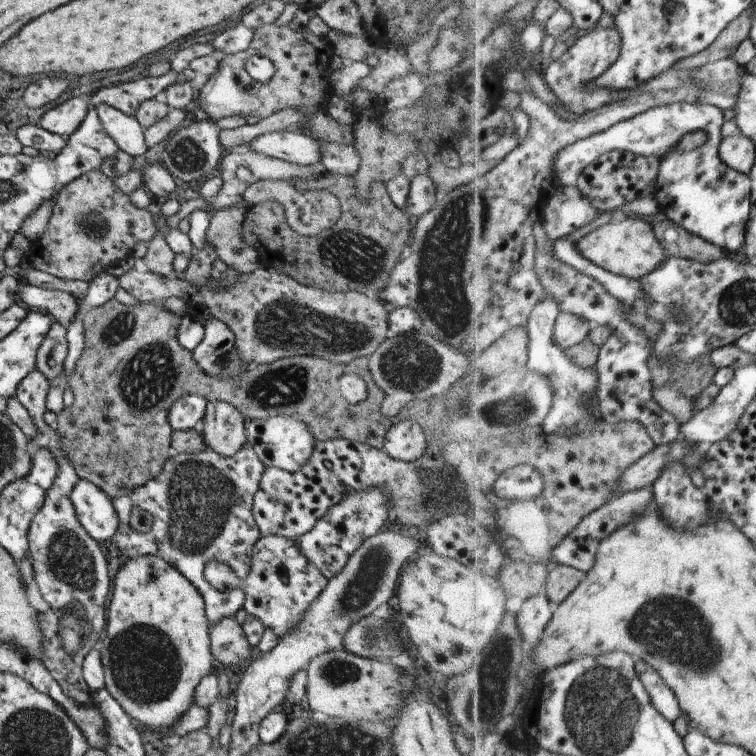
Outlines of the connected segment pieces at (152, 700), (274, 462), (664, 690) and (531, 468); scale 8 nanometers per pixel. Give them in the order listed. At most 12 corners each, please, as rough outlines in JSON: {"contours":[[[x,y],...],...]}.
{"contours":[[[160,557],[114,578],[105,688],[166,734],[210,673],[200,591]],[[298,417],[245,423],[247,442],[265,468],[296,472],[314,436]],[[653,668],[641,674],[656,708],[676,722],[684,716],[676,692]],[[518,464],[500,476],[504,499],[535,500],[545,479],[534,464]]]}

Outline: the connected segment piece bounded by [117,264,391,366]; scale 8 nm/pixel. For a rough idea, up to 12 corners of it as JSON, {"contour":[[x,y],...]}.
{"contour":[[138,264],[140,303],[222,321],[246,366],[368,358],[390,336],[380,296],[308,288],[274,268],[221,292]]}

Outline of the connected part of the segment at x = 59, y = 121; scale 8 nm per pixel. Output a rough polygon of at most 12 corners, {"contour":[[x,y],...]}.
{"contour":[[81,96],[45,112],[38,124],[68,138],[86,118]]}

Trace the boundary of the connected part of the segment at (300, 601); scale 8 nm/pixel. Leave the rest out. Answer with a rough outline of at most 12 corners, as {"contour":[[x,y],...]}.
{"contour":[[261,536],[243,608],[278,638],[329,579],[295,541]]}

